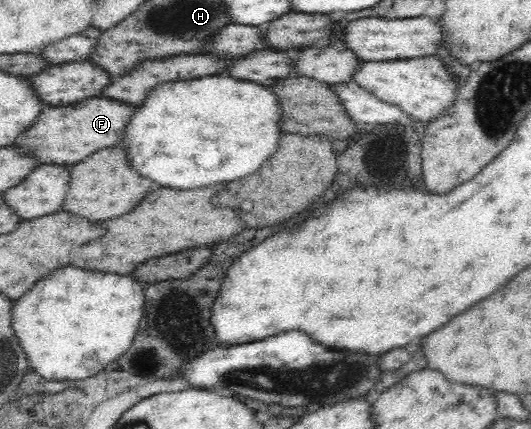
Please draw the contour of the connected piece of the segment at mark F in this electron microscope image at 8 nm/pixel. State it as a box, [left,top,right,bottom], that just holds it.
[17,97,137,166]

